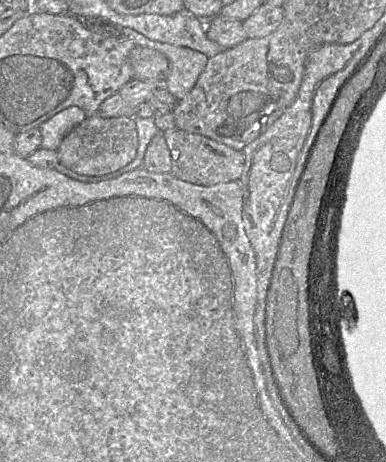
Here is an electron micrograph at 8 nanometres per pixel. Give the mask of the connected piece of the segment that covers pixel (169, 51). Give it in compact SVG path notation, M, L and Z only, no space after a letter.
M123 27L121 28L121 37L110 37L110 38L121 38L121 39L130 39L135 46L143 46L155 49L162 53L169 61L170 64L170 72L164 81L164 87L177 99L182 100L194 87L199 76L205 69L205 66L208 61L208 57L198 51L174 46L166 43L161 43L158 41L150 40L146 38L144 35L134 31L133 29Z

